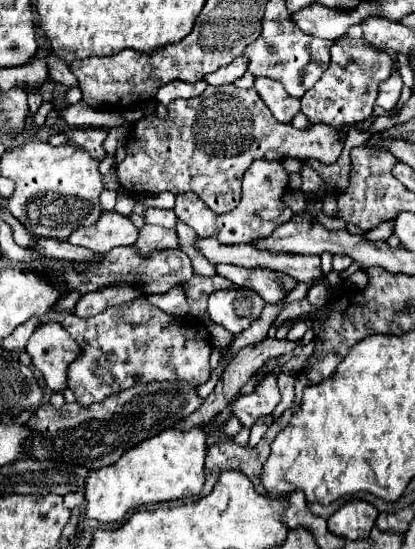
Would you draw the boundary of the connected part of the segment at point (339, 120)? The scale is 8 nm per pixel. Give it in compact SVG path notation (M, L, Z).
M343 37L331 47L331 63L323 77L301 97L301 111L309 117L309 121L325 123L333 129L343 129L347 125L365 121L373 113L379 83L391 77L393 71L395 61L387 53L377 51L363 39L355 41L351 37Z

